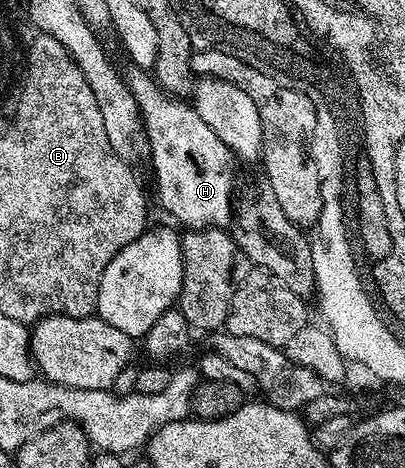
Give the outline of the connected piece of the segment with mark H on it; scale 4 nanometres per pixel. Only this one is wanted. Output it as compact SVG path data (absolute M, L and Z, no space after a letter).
M133 69L128 83L144 121L148 152L163 208L187 229L227 227L234 216L234 155L198 116L195 106L164 93L147 70Z

